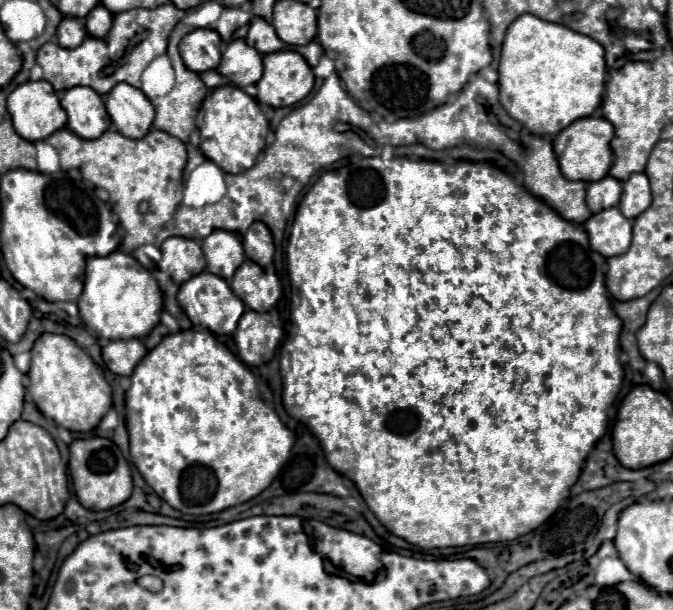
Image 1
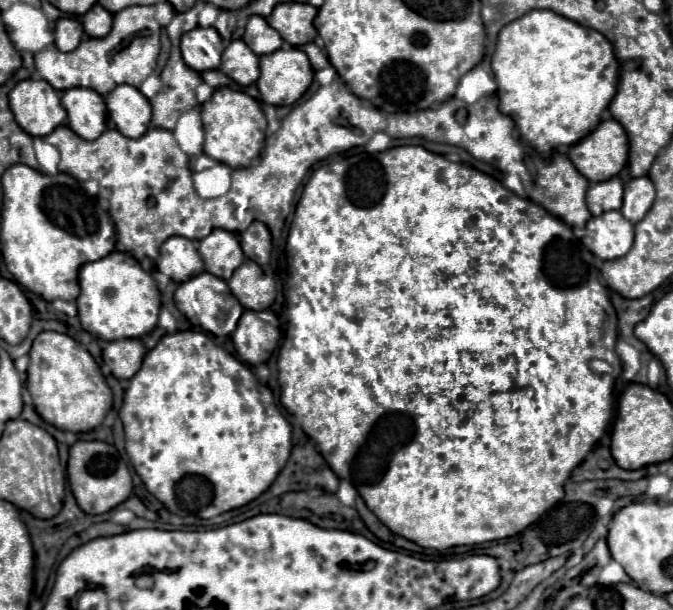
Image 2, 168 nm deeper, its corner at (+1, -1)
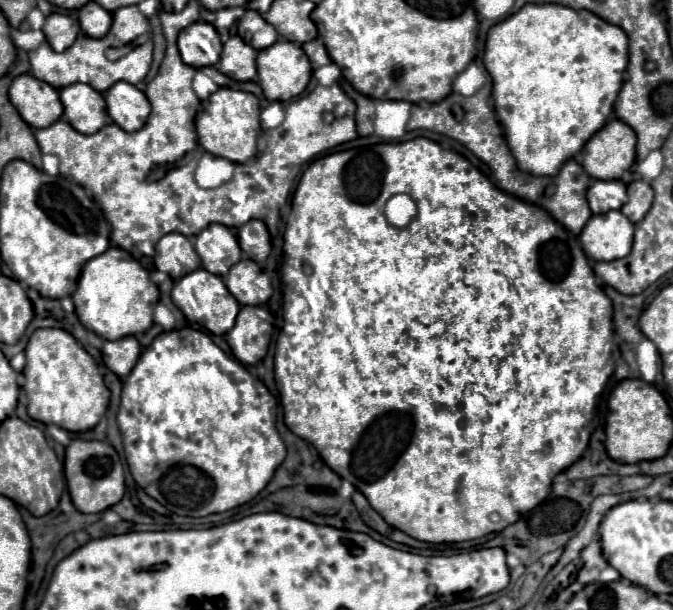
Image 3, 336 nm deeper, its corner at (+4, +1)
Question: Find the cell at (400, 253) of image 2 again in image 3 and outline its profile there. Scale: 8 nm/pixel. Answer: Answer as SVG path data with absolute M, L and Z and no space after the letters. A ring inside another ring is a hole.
M414 138L408 142L380 142L368 148L358 148L358 150L342 150L342 152L334 152L328 156L322 156L318 160L314 160L302 174L296 192L292 198L292 209L288 216L288 224L286 224L286 232L284 232L284 264L282 264L282 293L283 293L283 320L284 325L280 329L280 334L276 343L276 352L274 356L274 376L278 392L280 392L280 402L282 402L282 410L284 410L284 424L300 438L304 438L306 442L310 442L322 456L322 460L344 480L352 482L356 486L356 490L360 490L370 506L394 528L406 532L408 536L422 540L422 542L432 542L432 544L440 544L440 542L464 542L464 540L474 540L480 536L486 536L490 532L500 532L504 530L508 524L514 524L522 514L526 514L528 510L536 508L548 494L550 494L550 486L552 486L552 478L558 472L564 472L566 468L570 468L576 460L582 458L590 434L596 430L598 420L596 420L596 402L598 396L604 392L616 362L620 360L620 350L614 342L614 330L612 330L612 302L608 298L606 302L606 294L602 292L602 288L596 284L596 276L592 272L592 268L588 266L588 260L576 260L576 274L570 274L572 268L572 254L570 254L570 234L564 226L556 224L556 220L552 220L552 216L548 216L548 212L544 212L542 208L536 208L536 204L528 204L524 200L516 200L516 196L508 196L506 192L500 192L500 188L496 188L480 170L476 170L464 156L460 156L458 152L452 150L444 150L440 148L440 144L428 140L428 138ZM394 194L408 194L416 206L418 206L418 214L416 218L410 222L410 226L406 228L396 228L392 224L388 224L386 216L384 216L384 204L388 200L388 196Z

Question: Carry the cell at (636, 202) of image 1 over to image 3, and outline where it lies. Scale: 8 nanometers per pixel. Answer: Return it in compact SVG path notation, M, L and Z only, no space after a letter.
M636 180L636 182L628 184L628 200L622 206L622 214L630 222L636 224L646 216L648 208L652 206L652 200L654 200L654 192L652 192L650 184L646 184L642 180Z

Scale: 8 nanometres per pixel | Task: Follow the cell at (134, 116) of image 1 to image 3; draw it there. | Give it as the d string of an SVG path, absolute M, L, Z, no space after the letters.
M116 82L104 92L110 118L126 132L140 130L150 114L150 102L136 86L128 82Z

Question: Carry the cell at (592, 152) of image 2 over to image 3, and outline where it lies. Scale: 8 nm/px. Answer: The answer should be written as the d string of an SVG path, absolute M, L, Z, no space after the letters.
M610 120L580 152L584 170L596 180L620 180L636 160L636 132L622 120Z

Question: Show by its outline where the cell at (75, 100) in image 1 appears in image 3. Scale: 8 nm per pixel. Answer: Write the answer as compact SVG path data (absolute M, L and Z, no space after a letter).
M70 84L62 88L60 100L64 104L64 116L68 118L68 124L72 124L72 128L78 132L98 132L108 120L102 94L88 84Z

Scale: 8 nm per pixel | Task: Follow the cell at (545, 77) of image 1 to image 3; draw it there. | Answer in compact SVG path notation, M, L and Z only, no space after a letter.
M526 4L516 14L508 16L506 20L494 24L488 30L484 66L492 78L494 110L496 110L496 116L498 116L502 128L504 128L504 138L506 138L506 144L508 144L512 156L516 158L518 170L528 172L532 176L556 176L560 172L560 168L564 166L564 162L574 158L584 148L584 144L608 122L608 118L614 110L614 102L618 98L618 92L622 88L622 74L628 66L628 36L620 26L608 24L600 16L592 14L590 10L574 10L574 8L568 8L562 4Z

